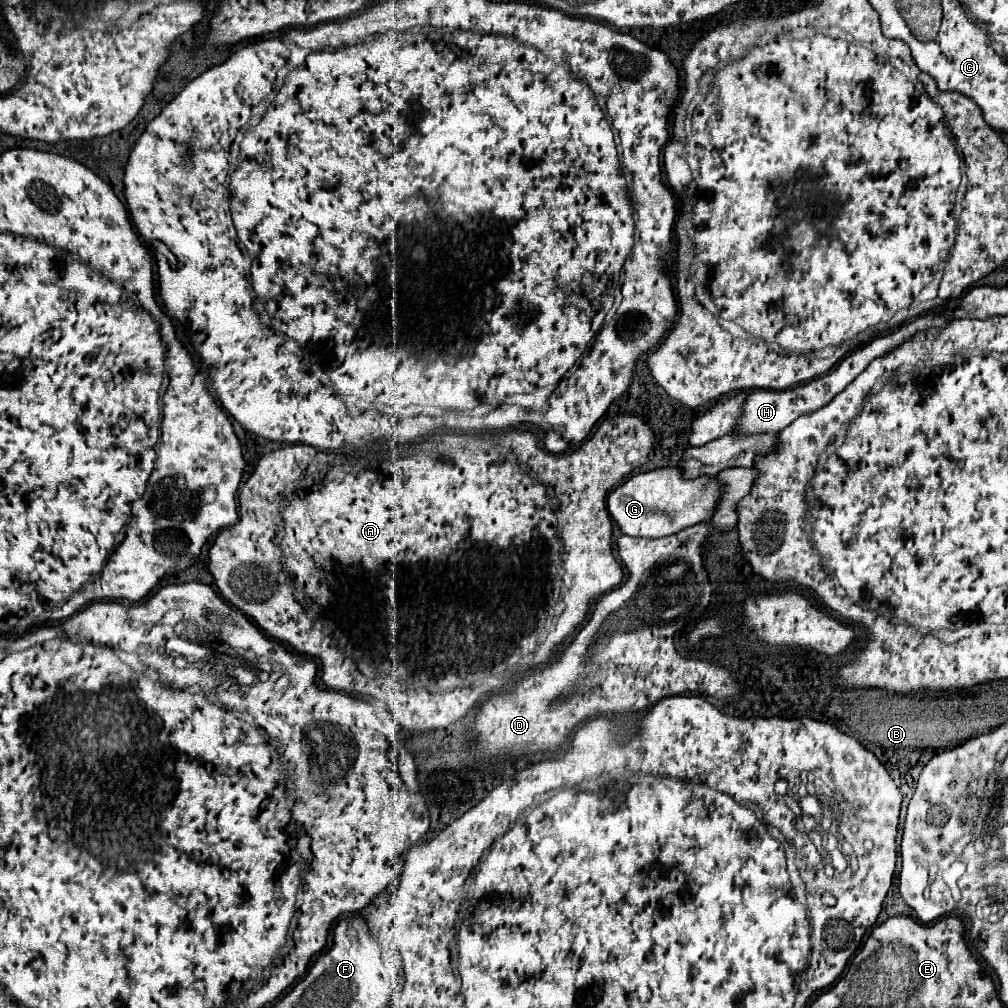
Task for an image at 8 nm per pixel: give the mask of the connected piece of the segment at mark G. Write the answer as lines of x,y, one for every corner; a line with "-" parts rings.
664,467
630,477
624,485
608,495
608,511
624,535
632,537
666,537
684,527
692,527
708,519
720,497
720,483
712,477
698,477
694,481
680,479
676,467

